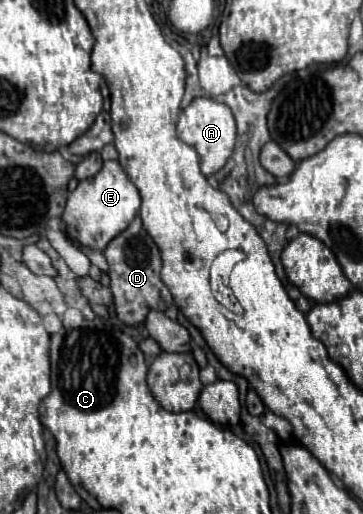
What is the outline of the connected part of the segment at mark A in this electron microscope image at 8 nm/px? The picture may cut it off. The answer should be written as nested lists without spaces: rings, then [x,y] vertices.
[[[222,94],[219,95],[222,102],[217,102],[213,98],[195,98],[181,112],[179,122],[177,122],[177,136],[187,146],[195,148],[195,152],[199,154],[203,176],[211,176],[211,174],[219,172],[225,166],[225,162],[231,156],[233,146],[235,146],[235,118],[231,114],[231,108],[223,104]]]

